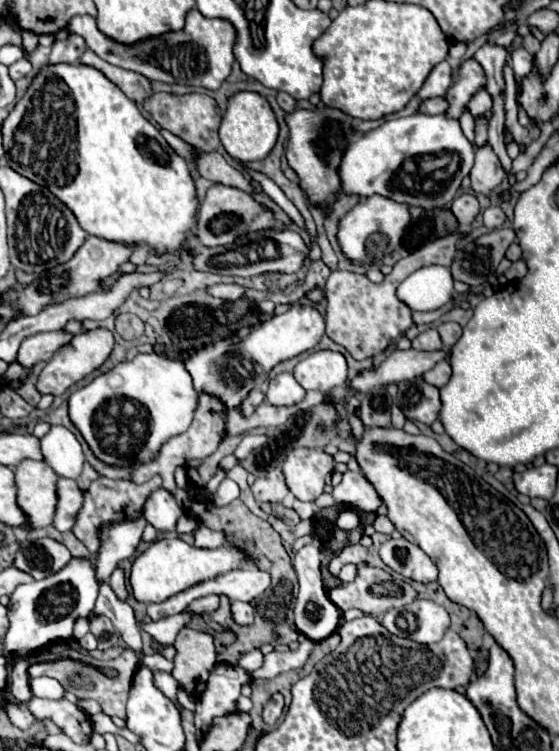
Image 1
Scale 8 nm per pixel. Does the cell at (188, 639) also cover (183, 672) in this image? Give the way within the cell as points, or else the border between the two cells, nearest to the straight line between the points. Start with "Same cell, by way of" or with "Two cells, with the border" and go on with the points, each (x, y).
Same cell, by way of (182, 669)

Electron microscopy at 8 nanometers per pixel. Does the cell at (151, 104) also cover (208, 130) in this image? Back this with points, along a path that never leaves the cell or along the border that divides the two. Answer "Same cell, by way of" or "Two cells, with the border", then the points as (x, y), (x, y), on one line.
Same cell, by way of (193, 125)

